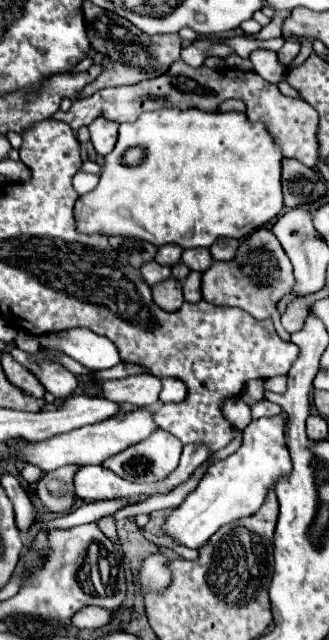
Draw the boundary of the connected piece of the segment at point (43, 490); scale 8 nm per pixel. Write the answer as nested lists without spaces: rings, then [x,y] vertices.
[[[62,466],[58,470],[46,472],[38,484],[36,484],[36,492],[38,498],[42,500],[42,504],[50,510],[50,512],[66,512],[74,500],[74,472],[78,470],[78,466]]]

